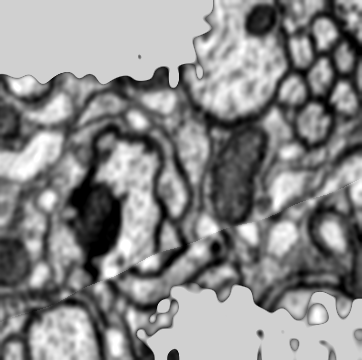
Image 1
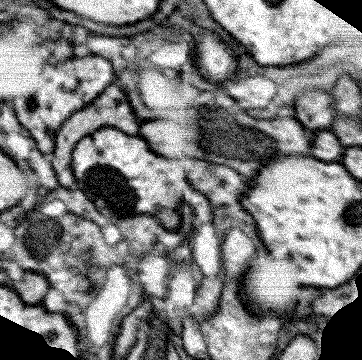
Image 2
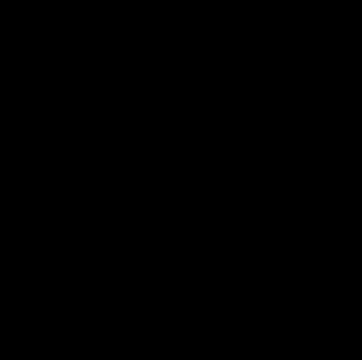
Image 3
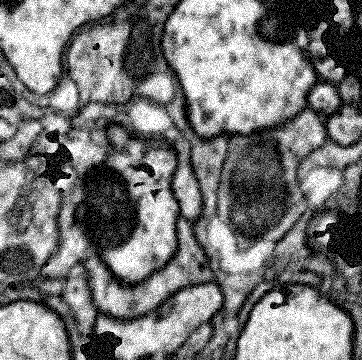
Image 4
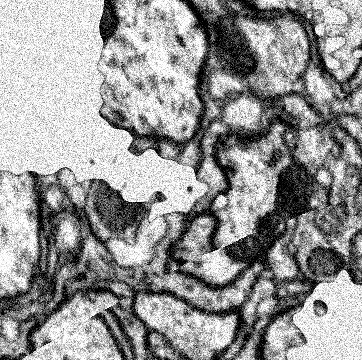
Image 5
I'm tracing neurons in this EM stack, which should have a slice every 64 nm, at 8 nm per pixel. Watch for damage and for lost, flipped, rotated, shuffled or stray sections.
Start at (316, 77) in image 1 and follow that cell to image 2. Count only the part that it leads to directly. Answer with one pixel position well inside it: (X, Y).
(350, 130)

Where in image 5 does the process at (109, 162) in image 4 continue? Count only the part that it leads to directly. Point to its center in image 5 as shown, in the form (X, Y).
(266, 209)

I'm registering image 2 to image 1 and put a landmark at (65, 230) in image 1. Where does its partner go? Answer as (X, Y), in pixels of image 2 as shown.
(96, 203)

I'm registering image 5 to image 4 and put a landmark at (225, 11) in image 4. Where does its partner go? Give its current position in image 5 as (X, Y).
(140, 6)

